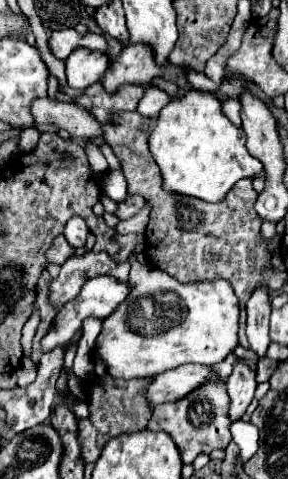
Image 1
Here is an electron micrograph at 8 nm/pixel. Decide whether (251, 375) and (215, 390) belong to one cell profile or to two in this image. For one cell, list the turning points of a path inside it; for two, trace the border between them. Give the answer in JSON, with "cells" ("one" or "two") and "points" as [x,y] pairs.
{"cells":"two","points":[[232,421],[229,418],[230,398],[226,389],[226,383],[232,374],[234,365],[236,365],[237,358]]}

